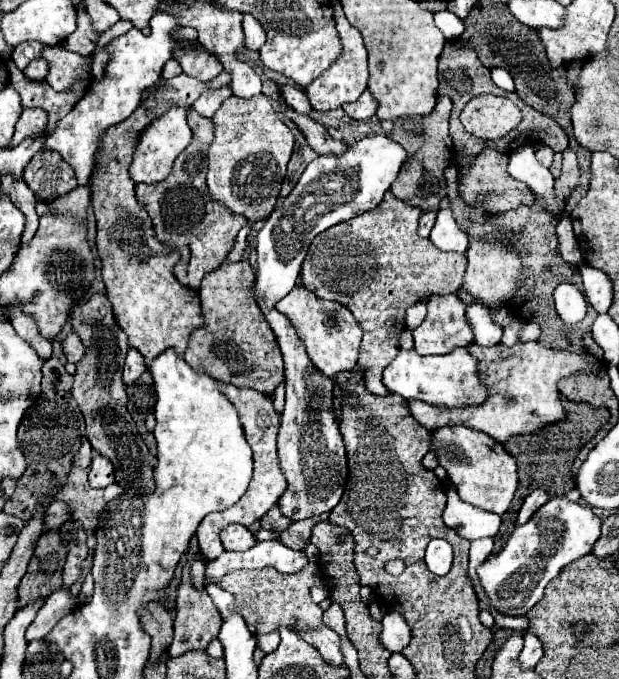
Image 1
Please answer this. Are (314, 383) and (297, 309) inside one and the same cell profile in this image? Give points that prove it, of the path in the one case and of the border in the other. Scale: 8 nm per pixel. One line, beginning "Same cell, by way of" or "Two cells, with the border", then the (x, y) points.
Two cells, with the border (275, 308), (278, 312), (289, 318), (312, 364), (325, 377), (334, 378)

